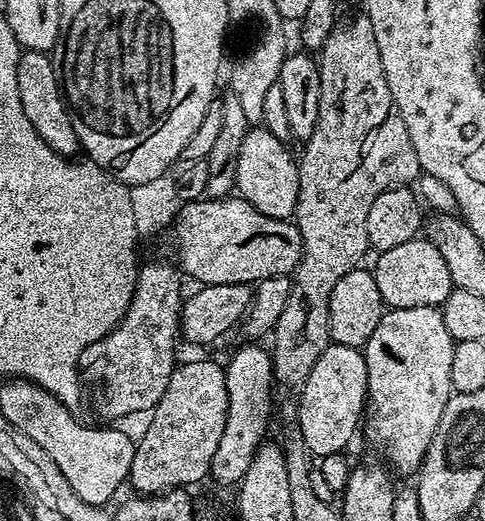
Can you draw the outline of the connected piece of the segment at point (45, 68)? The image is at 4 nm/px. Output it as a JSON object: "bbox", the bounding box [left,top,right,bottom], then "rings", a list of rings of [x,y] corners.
{"bbox":[16,51,80,158],"rings":[[[23,51],[19,55],[18,65],[16,66],[16,82],[20,90],[20,106],[24,106],[24,114],[28,114],[28,122],[32,122],[33,128],[36,129],[36,134],[40,134],[40,138],[44,138],[44,142],[48,142],[48,146],[52,146],[52,150],[56,154],[67,158],[74,158],[80,152],[78,135],[76,130],[72,130],[70,109],[66,106],[66,101],[58,82],[58,70],[55,61],[50,61],[50,58],[45,52]]]}

